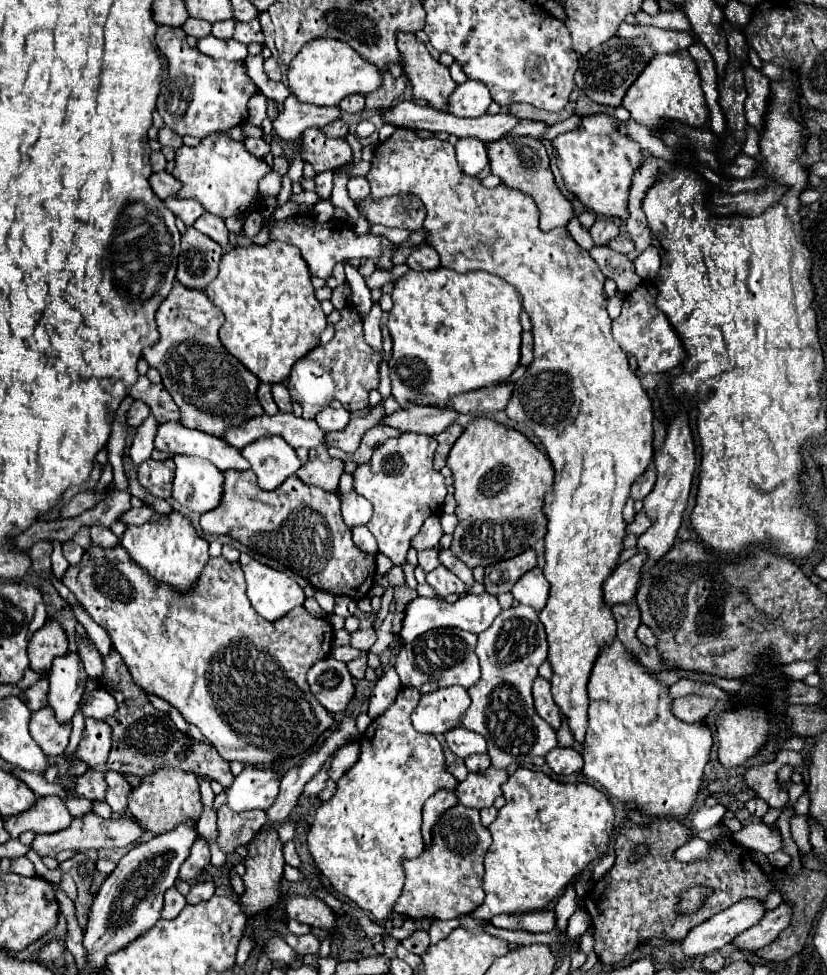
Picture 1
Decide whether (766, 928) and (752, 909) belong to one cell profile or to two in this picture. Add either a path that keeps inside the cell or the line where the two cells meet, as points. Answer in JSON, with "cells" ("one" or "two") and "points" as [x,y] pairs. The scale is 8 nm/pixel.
{"cells":"two","points":[[731,943],[739,933],[757,924],[760,918],[764,916],[765,911]]}

